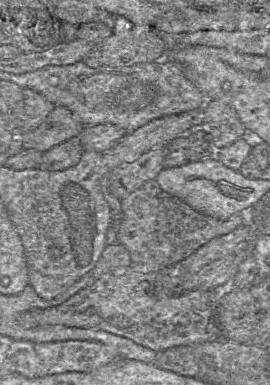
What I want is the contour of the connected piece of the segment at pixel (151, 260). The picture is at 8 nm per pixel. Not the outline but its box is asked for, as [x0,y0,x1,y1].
[118,179,246,272]

